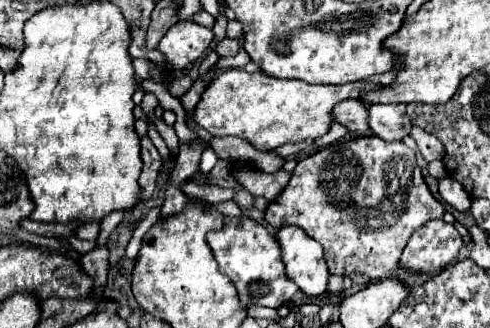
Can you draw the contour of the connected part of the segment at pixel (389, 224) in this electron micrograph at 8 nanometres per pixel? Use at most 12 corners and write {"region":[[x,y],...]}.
{"region":[[361,136],[301,158],[267,206],[331,274],[395,276],[445,208],[411,148]]}

